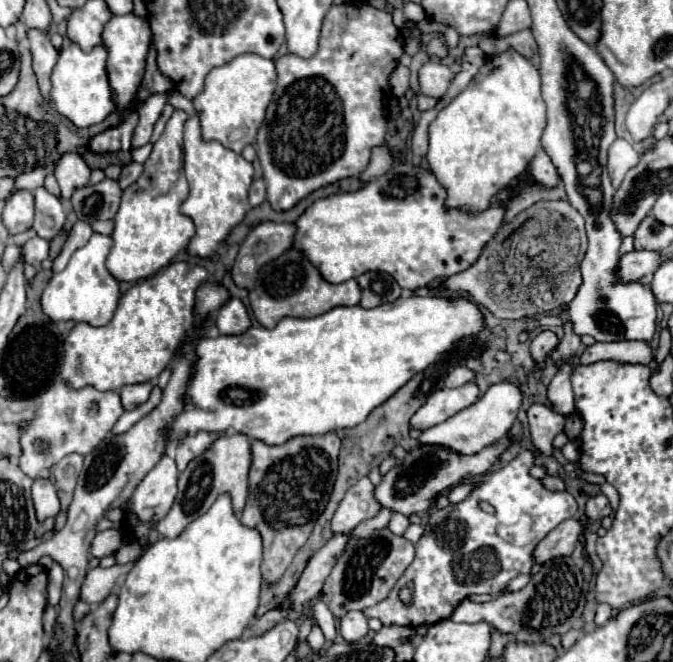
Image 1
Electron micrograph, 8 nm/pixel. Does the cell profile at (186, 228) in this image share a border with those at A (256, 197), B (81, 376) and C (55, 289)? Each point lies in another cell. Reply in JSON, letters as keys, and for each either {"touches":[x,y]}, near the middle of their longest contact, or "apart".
{"A":"apart","B":{"touches":[152,275]},"C":{"touches":[105,262]}}

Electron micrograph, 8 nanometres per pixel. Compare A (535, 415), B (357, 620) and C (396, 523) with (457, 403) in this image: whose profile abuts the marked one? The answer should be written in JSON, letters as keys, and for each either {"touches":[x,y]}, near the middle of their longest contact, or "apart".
{"A":"apart","B":"apart","C":"apart"}

